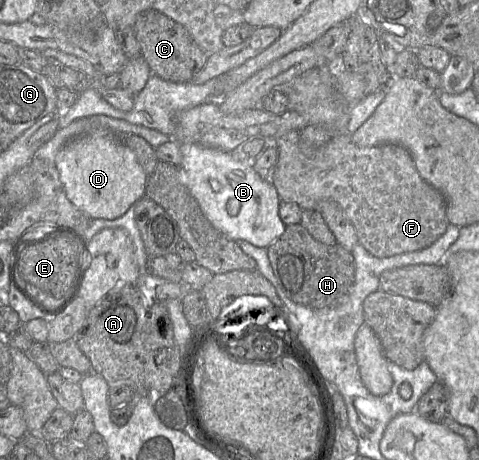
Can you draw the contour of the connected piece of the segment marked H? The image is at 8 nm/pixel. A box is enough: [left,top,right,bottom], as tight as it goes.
[267,225,355,309]

